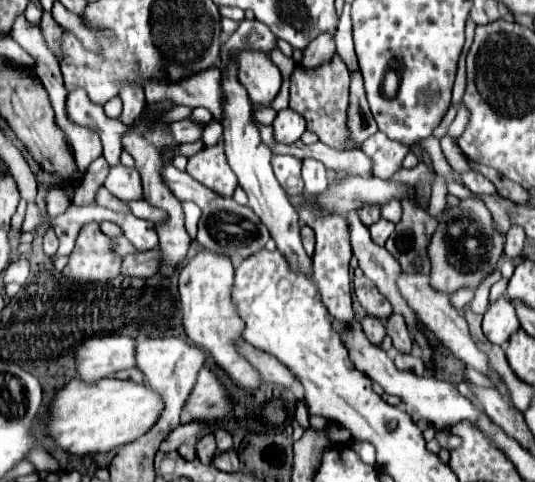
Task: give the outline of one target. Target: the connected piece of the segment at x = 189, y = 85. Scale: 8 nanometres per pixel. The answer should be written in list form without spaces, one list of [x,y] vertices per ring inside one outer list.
[[[207,68],[205,72],[197,72],[197,76],[189,76],[189,80],[181,80],[181,84],[145,84],[145,98],[149,104],[161,102],[161,100],[171,100],[175,104],[183,106],[205,106],[211,110],[215,120],[221,120],[221,86],[219,86],[219,68]]]

